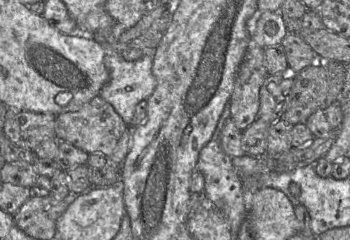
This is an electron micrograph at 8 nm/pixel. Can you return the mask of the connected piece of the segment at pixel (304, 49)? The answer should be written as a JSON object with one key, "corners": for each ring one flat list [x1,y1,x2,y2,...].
{"corners":[[288,31,280,45,283,47,288,68,298,73,307,66,326,67,328,59,322,58,295,32]]}

